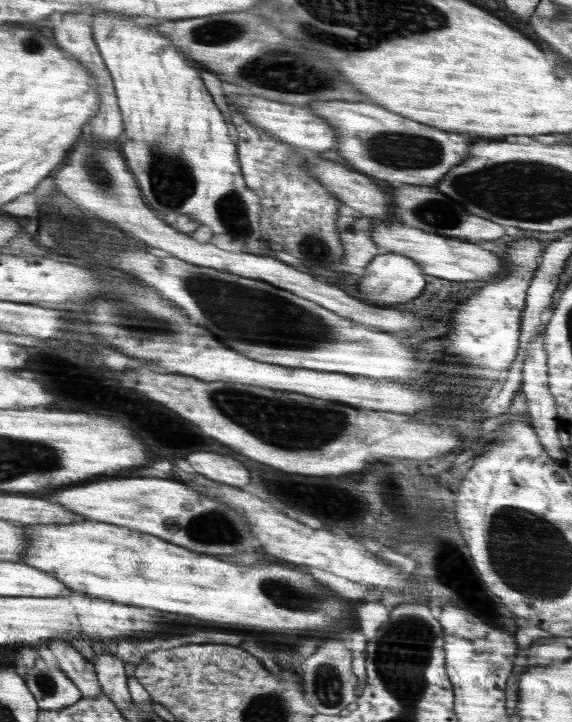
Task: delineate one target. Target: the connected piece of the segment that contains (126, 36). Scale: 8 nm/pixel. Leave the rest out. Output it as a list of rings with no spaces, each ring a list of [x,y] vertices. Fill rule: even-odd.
[[[96,11],[92,15],[94,42],[114,80],[119,110],[124,116],[123,136],[126,142],[122,144],[122,154],[126,154],[124,158],[128,168],[136,174],[134,178],[138,180],[146,202],[160,212],[158,218],[164,218],[164,222],[174,222],[176,214],[190,214],[200,224],[210,226],[214,234],[246,238],[254,232],[254,240],[258,240],[260,230],[256,226],[256,218],[260,200],[244,184],[236,144],[228,134],[228,122],[204,86],[201,70],[190,65],[170,39],[156,29],[150,29],[155,21],[104,11]]]

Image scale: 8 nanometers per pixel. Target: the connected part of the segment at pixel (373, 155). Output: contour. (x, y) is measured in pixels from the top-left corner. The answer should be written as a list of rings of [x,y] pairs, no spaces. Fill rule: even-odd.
[[[316,102],[310,106],[318,116],[326,118],[329,126],[337,132],[336,150],[346,160],[354,164],[358,172],[366,172],[388,182],[402,184],[436,184],[446,177],[452,166],[458,166],[466,158],[470,140],[456,132],[436,130],[432,126],[420,124],[412,118],[404,118],[396,112],[386,110],[384,106],[368,102]]]

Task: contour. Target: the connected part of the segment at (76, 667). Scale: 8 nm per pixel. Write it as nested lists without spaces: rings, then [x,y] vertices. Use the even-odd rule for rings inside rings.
[[[62,640],[52,642],[50,650],[56,657],[60,670],[76,684],[83,698],[94,698],[100,694],[102,690],[93,663]]]

